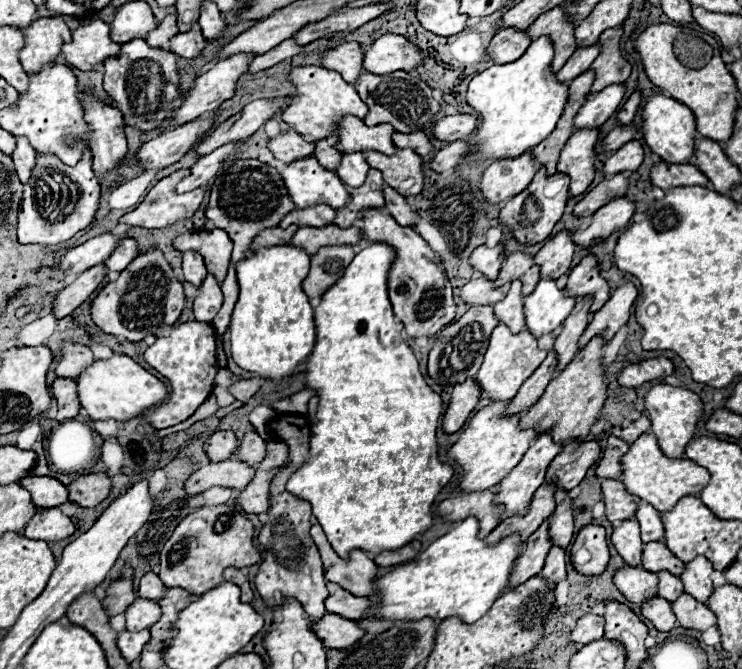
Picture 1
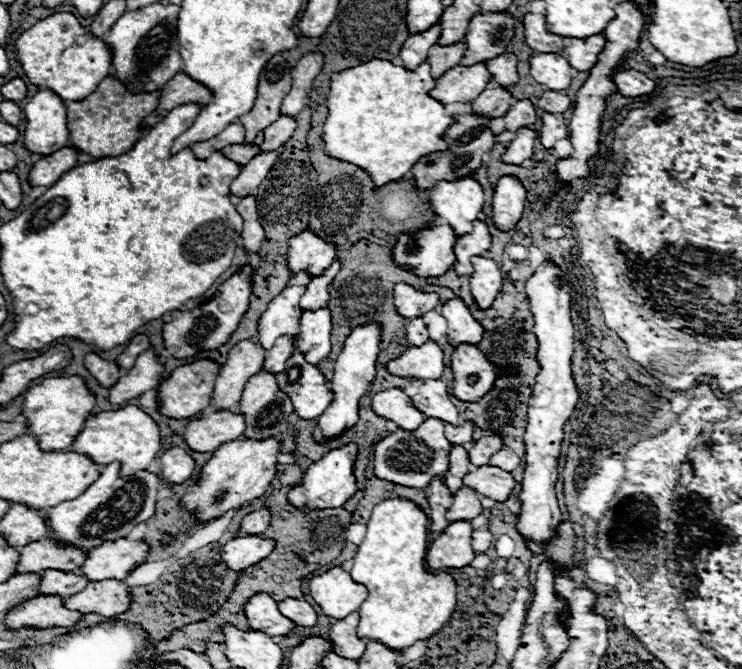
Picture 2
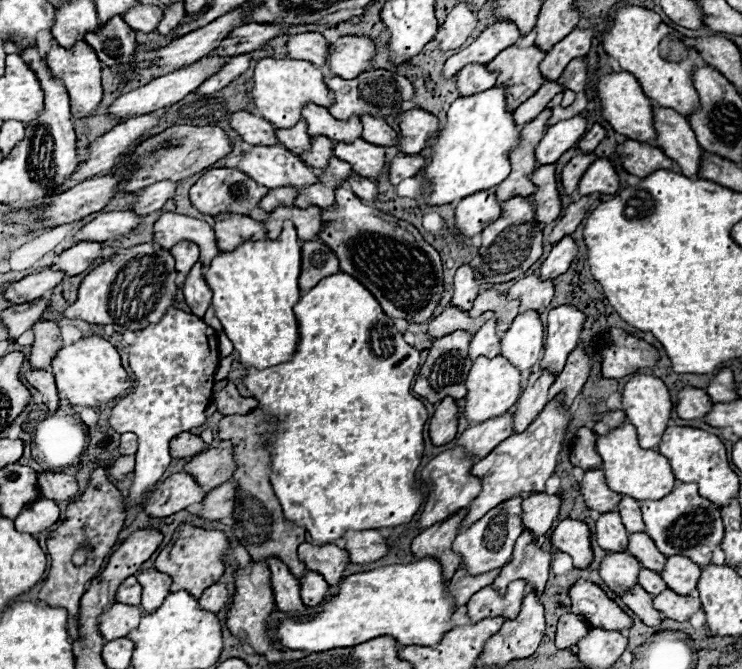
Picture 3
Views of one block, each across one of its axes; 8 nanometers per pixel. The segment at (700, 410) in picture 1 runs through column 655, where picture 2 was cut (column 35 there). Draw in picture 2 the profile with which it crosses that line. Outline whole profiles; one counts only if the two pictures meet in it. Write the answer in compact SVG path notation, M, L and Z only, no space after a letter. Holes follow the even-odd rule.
M80 376L68 378L48 378L26 392L24 416L28 418L28 434L40 440L44 450L66 450L76 436L84 430L88 416L96 406L96 394L88 388L86 380Z

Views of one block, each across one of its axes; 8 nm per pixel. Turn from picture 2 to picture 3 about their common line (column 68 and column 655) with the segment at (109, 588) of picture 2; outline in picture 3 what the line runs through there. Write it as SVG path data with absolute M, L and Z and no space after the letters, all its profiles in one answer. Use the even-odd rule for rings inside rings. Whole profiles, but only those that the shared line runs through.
M664 590L660 596L654 596L652 604L664 618L672 618L676 622L686 622L696 610L700 610L700 602L694 596L683 596L672 590Z

